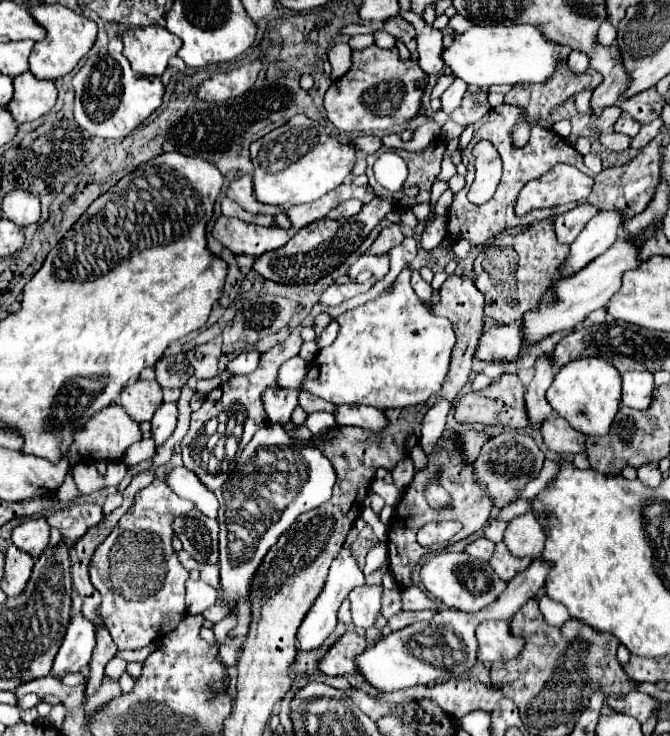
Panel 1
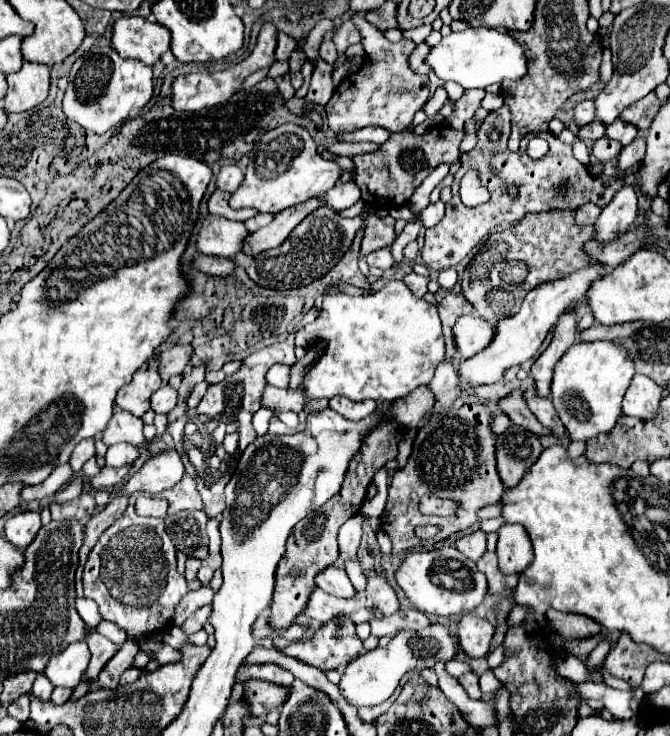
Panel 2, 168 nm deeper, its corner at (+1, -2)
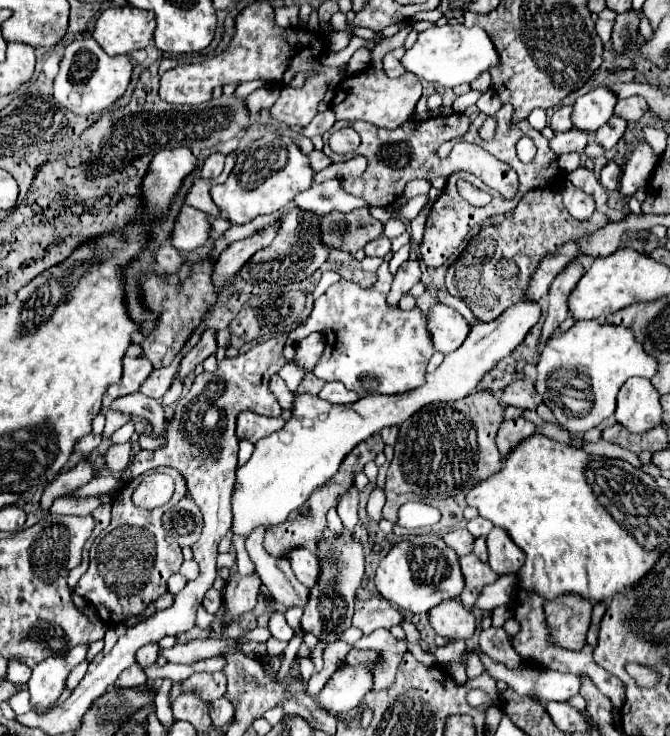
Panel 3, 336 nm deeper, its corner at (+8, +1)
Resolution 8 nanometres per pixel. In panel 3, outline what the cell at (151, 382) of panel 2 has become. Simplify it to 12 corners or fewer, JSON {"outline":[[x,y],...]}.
{"outline":[[124,358],[124,374],[108,388],[116,400],[138,392],[152,374],[148,358]]}

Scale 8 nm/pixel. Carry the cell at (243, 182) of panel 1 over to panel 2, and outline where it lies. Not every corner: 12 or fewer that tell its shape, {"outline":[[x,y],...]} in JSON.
{"outline":[[231,163],[217,175],[217,187],[229,193],[241,185],[243,171]]}

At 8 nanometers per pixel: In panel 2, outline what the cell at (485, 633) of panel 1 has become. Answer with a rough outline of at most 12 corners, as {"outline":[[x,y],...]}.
{"outline":[[469,613],[455,637],[469,657],[487,655],[493,625]]}

